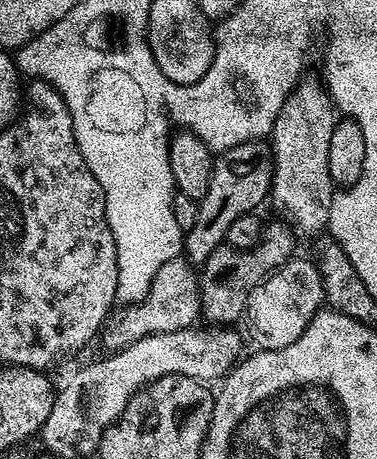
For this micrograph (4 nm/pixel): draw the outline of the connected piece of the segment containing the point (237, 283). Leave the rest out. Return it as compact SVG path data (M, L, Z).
M276 221L277 223L266 222L261 232L261 239L256 245L245 250L222 245L215 249L215 253L211 253L211 257L207 257L205 263L199 267L199 282L201 284L201 315L206 324L209 325L233 325L242 318L244 307L247 305L248 294L251 289L259 285L267 276L277 271L289 259L294 258L297 247L298 236L295 234L294 228L290 227L284 221Z

